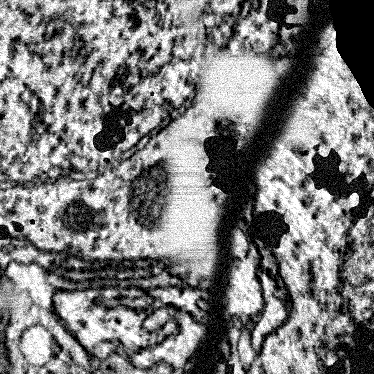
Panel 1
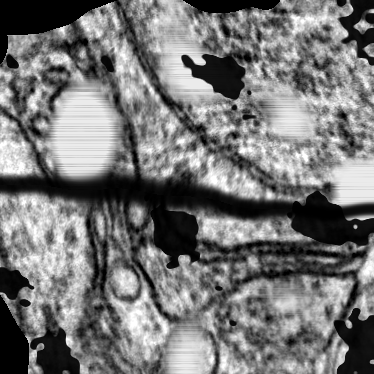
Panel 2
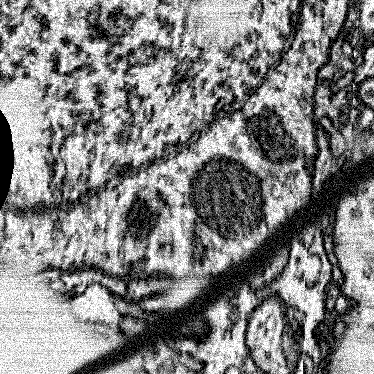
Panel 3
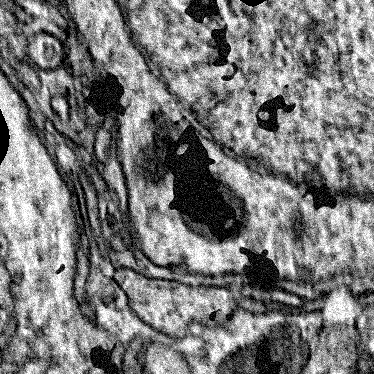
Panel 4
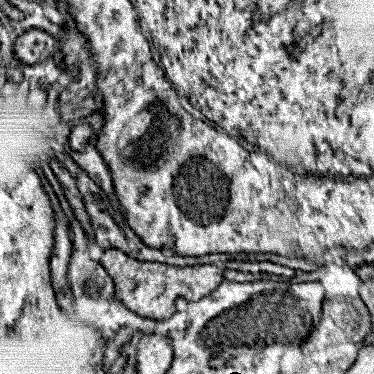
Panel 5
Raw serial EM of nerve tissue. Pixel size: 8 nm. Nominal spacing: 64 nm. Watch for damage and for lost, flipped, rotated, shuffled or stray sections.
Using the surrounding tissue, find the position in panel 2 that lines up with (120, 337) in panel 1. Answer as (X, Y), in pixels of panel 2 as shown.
(299, 325)

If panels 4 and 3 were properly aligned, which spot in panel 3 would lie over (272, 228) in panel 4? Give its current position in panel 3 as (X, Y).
(168, 216)

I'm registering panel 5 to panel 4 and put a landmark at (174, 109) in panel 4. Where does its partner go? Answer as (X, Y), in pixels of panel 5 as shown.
(170, 97)

